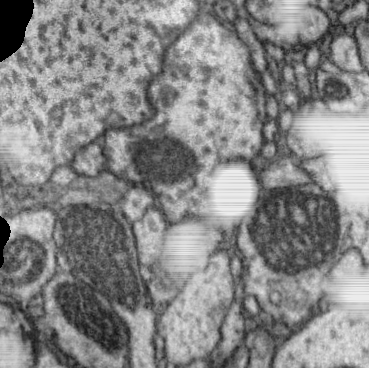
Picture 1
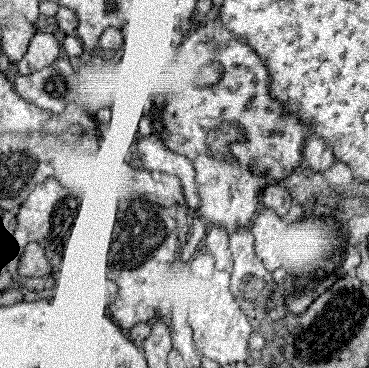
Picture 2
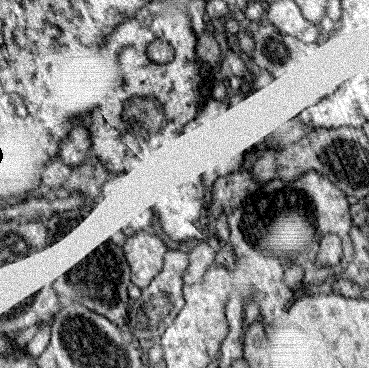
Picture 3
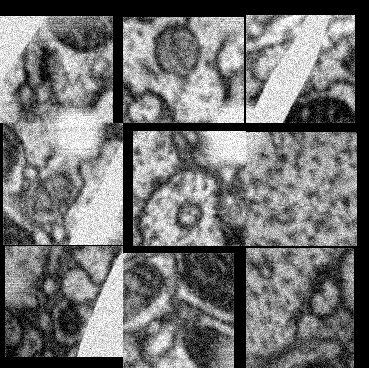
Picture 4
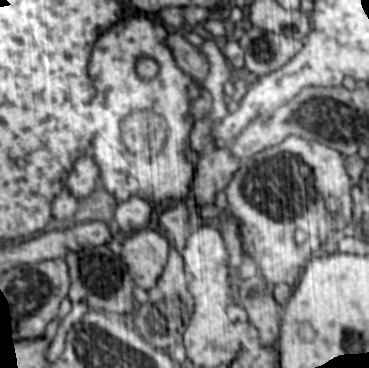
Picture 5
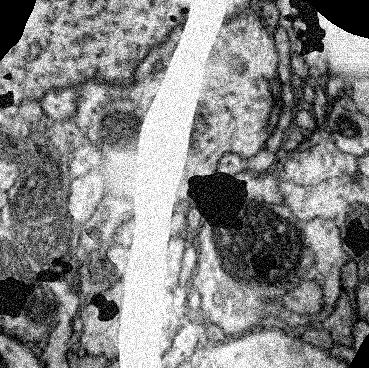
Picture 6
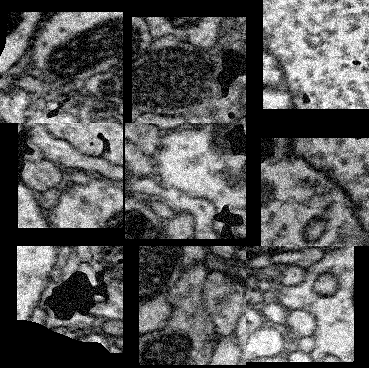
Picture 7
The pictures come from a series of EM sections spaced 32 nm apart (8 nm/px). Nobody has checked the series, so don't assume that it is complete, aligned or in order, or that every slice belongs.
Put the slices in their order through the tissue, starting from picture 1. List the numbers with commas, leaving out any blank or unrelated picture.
1, 6, 7, 2, 3, 4, 5

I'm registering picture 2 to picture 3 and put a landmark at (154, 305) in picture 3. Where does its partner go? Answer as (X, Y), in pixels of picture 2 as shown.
(260, 290)

